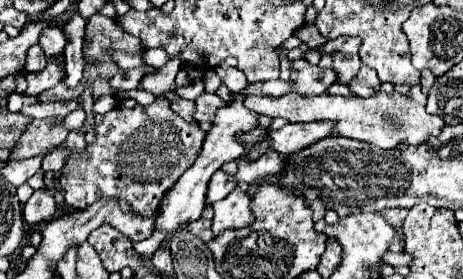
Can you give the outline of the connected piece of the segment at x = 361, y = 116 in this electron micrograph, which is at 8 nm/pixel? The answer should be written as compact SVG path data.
M413 86L407 94L387 94L379 90L369 98L359 96L313 96L305 98L299 94L285 94L281 98L271 96L249 96L245 106L257 114L267 114L271 118L287 118L289 122L323 122L331 120L335 130L353 140L361 140L367 144L375 144L383 150L399 148L403 144L421 144L429 138L437 138L441 128L445 126L443 118L437 118L425 110L427 96L421 92L421 86Z

